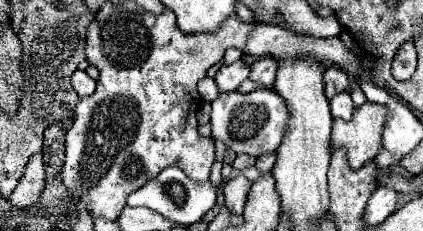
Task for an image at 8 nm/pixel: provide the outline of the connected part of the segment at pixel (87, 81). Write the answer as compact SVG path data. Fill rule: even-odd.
M76 70L74 76L72 76L72 88L76 90L76 94L80 98L86 98L86 96L92 96L94 90L96 90L96 82L82 70Z

